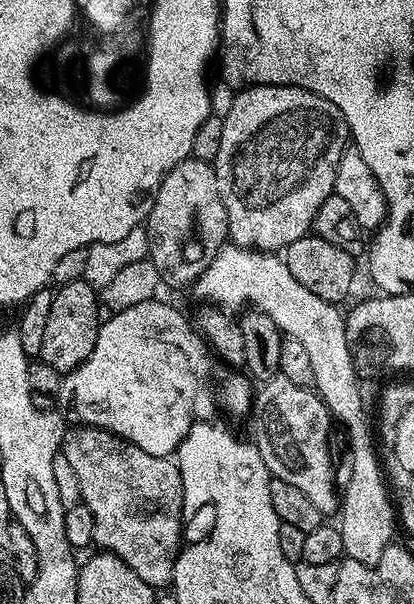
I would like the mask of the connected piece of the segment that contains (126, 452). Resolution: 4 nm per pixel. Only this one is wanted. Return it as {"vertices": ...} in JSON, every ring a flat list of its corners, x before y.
{"vertices":[[71,426,64,431,61,454,77,474,81,503,93,510,93,538,102,551,119,556,149,582,152,588,170,585,175,574,175,560,179,556,181,537,185,527,183,515,183,487,179,465,166,456,145,454,132,440,122,440,106,428]]}

